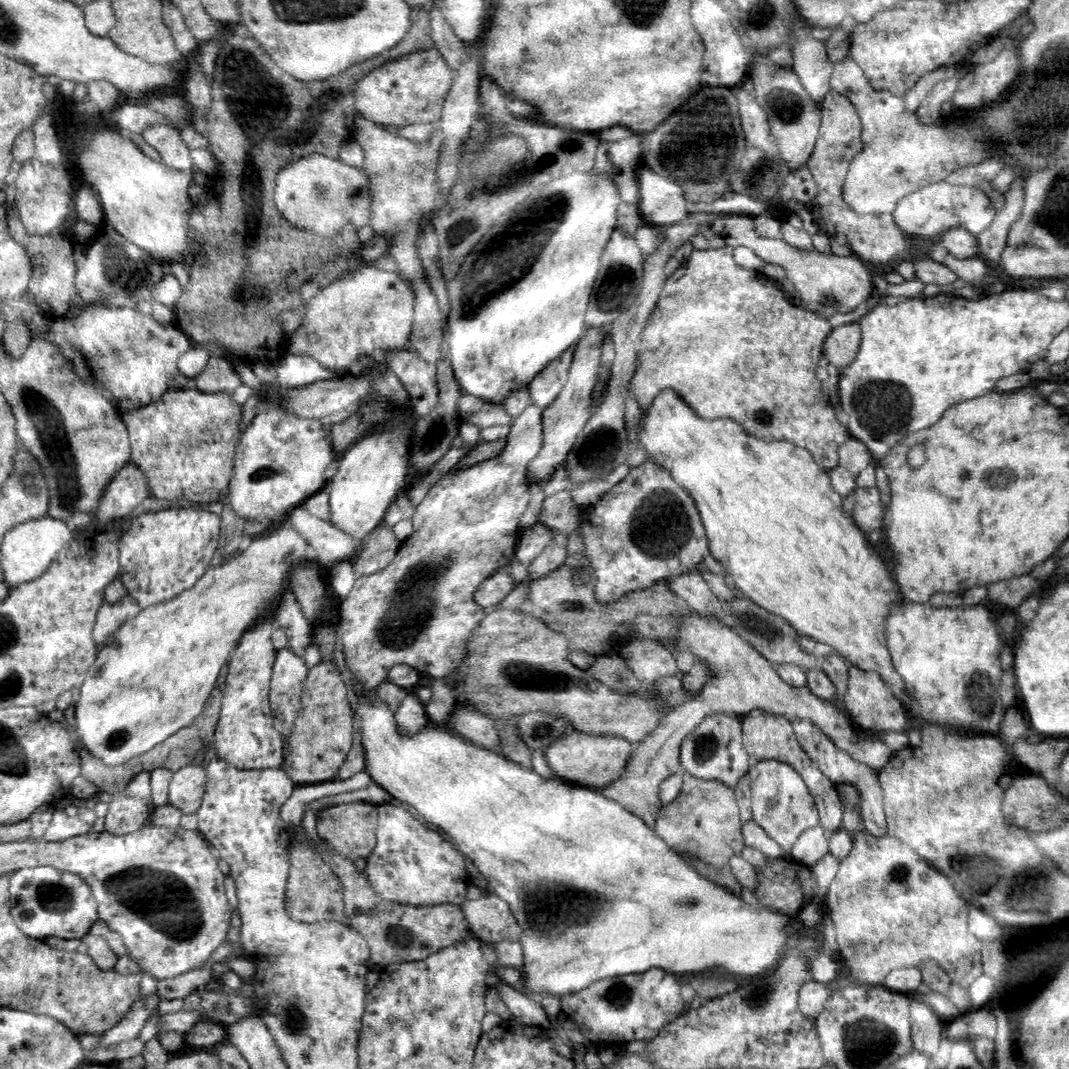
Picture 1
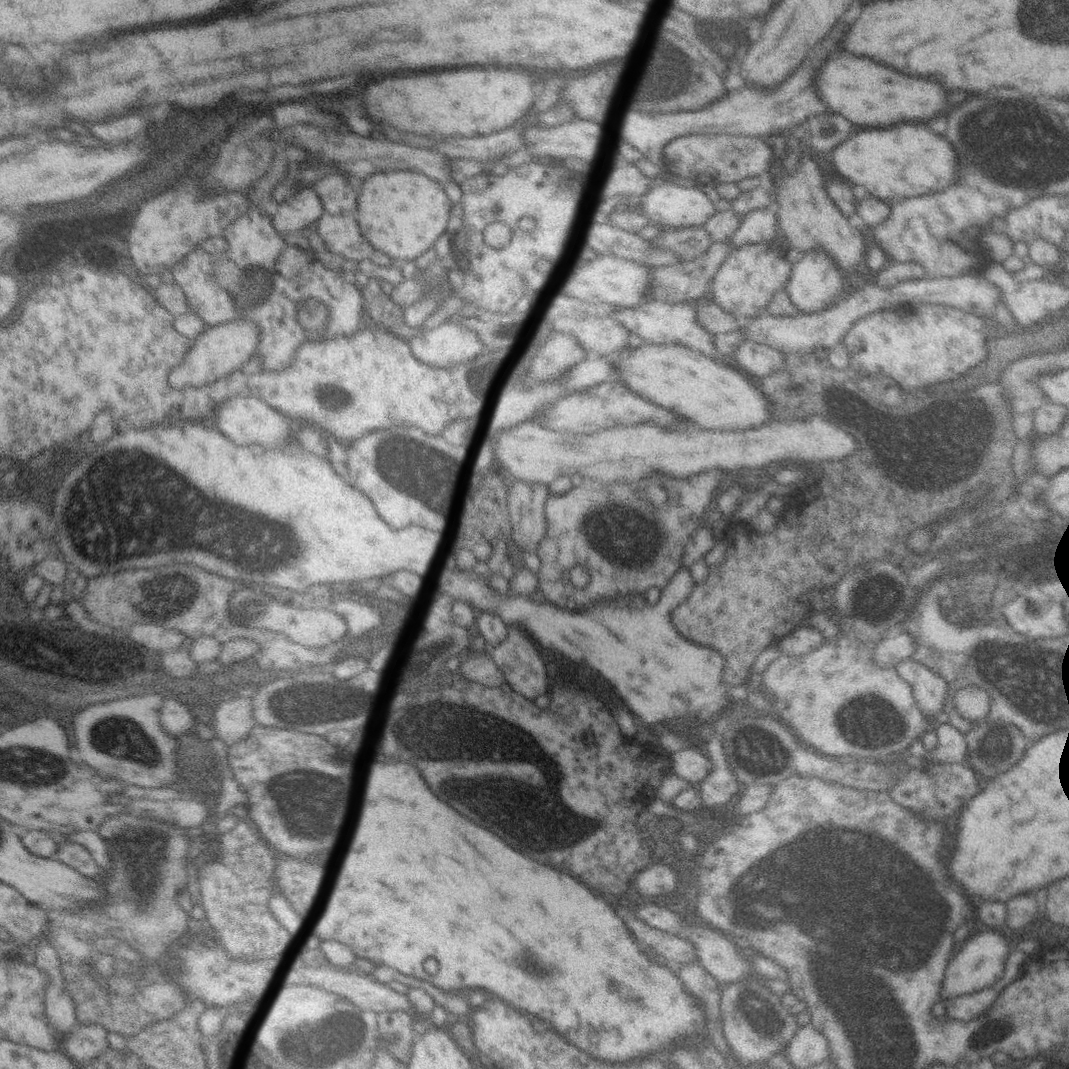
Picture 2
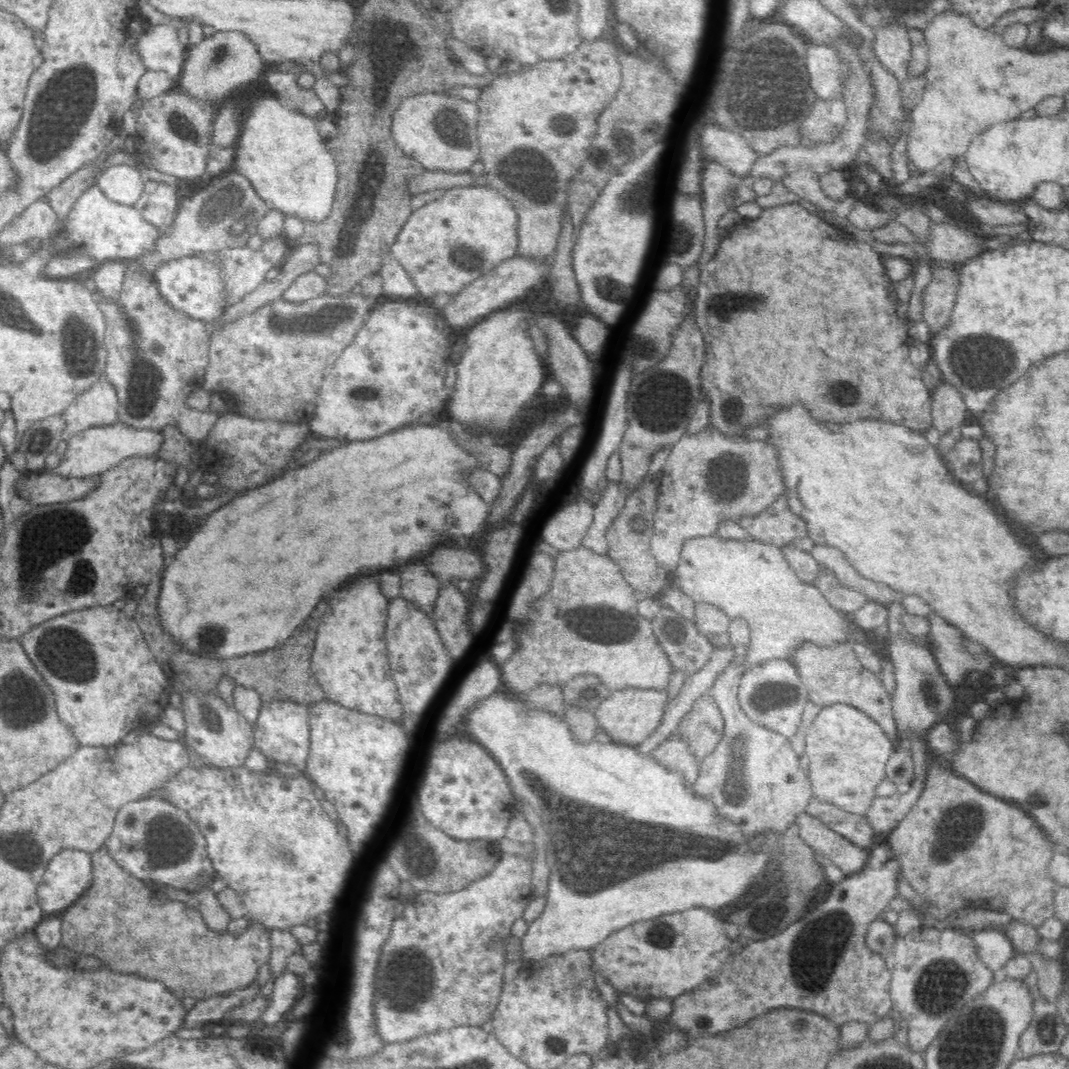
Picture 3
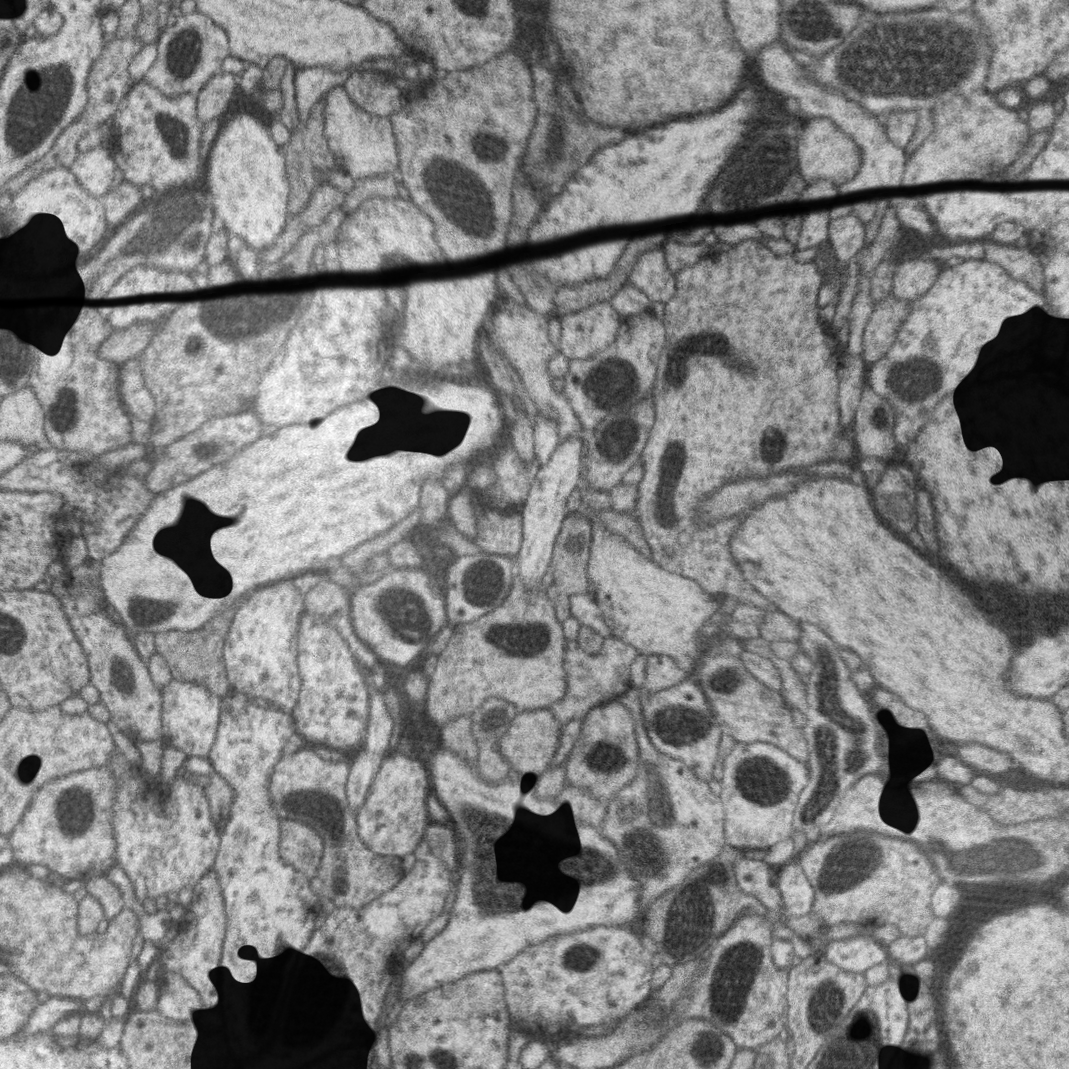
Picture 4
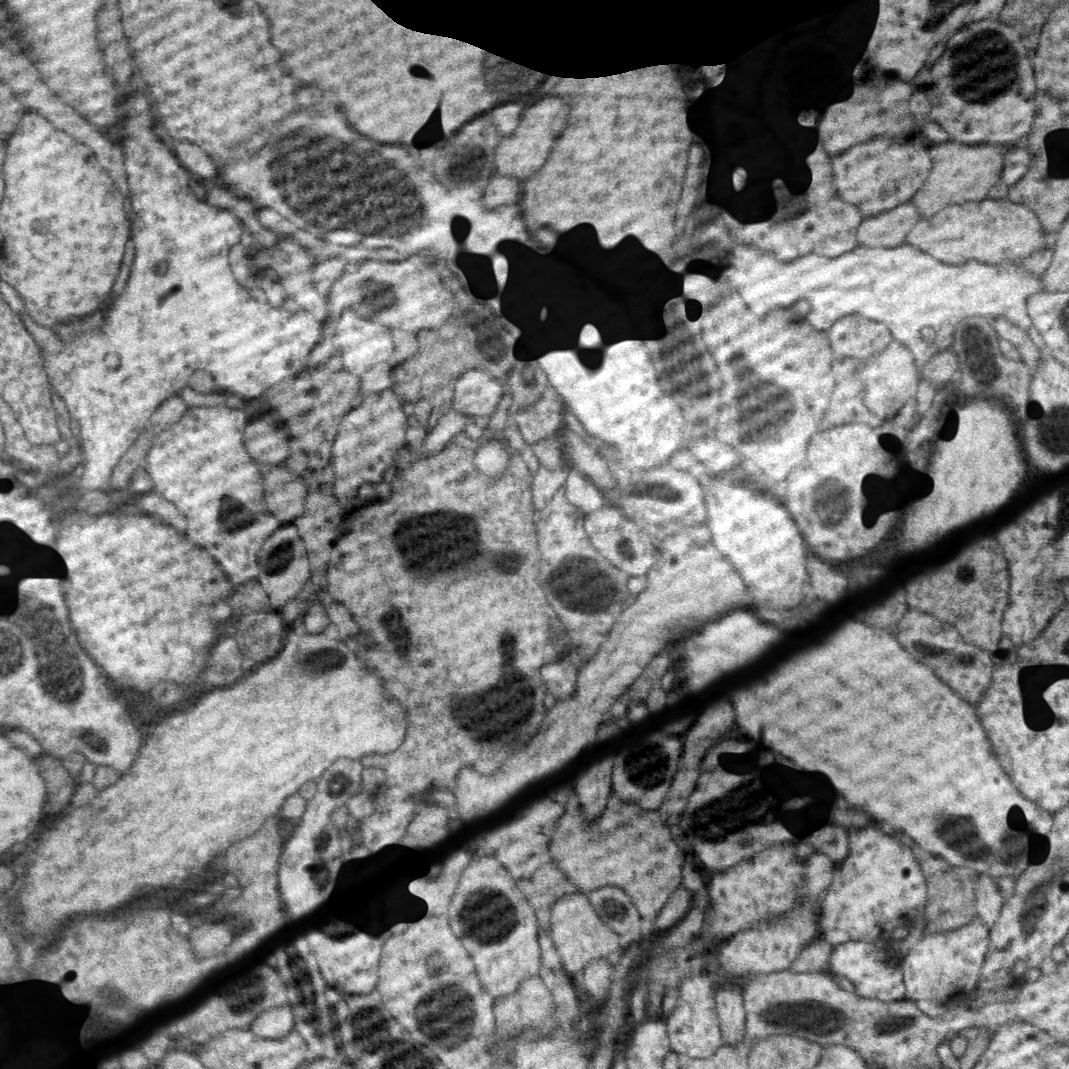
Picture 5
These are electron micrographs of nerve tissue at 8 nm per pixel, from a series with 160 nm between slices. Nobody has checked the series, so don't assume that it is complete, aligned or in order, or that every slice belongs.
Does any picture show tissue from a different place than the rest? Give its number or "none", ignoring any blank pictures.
2

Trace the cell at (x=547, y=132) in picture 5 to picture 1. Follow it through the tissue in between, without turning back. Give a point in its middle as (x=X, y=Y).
(x=725, y=58)

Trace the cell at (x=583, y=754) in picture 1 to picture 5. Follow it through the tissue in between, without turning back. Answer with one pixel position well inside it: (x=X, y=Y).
(x=580, y=936)

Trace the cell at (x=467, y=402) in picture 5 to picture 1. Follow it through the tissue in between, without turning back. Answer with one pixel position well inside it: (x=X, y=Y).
(x=659, y=201)

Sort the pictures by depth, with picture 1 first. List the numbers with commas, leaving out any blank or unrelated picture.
1, 3, 4, 5

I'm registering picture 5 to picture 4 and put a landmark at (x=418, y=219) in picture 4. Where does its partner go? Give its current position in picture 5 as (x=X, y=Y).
(x=808, y=438)

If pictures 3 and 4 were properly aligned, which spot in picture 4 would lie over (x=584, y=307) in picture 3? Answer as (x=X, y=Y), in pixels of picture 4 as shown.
(x=507, y=284)

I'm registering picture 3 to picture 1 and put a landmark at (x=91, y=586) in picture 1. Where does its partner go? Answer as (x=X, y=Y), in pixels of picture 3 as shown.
(x=164, y=479)

